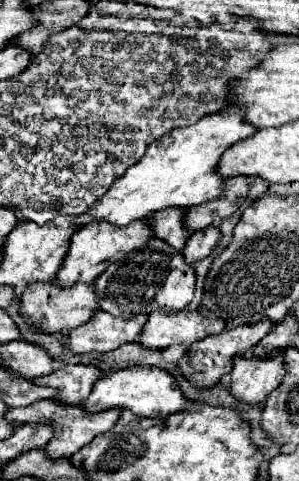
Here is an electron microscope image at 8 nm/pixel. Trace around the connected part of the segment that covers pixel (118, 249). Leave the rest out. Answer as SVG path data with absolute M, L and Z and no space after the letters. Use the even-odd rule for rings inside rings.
M91 222L91 226L79 228L71 236L71 246L67 250L67 258L63 260L63 266L59 274L55 276L55 284L59 286L73 286L77 282L83 284L93 284L95 278L111 264L123 258L123 254L143 246L151 238L149 226L143 222L131 222L131 226L111 226L109 222Z

